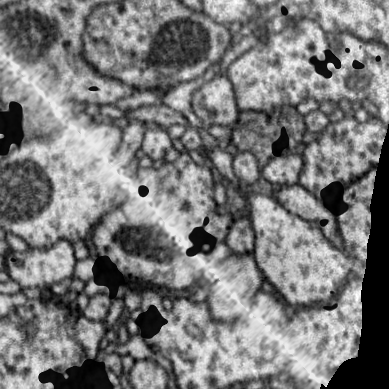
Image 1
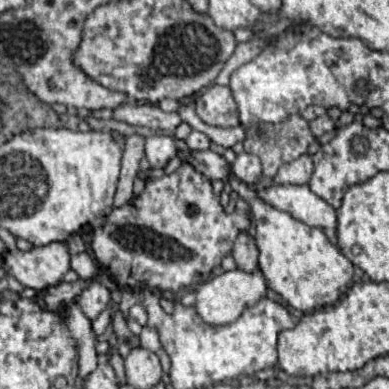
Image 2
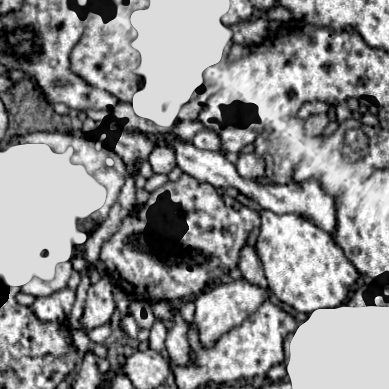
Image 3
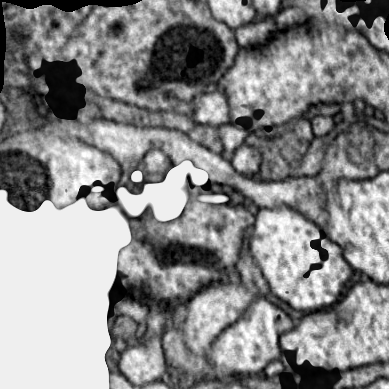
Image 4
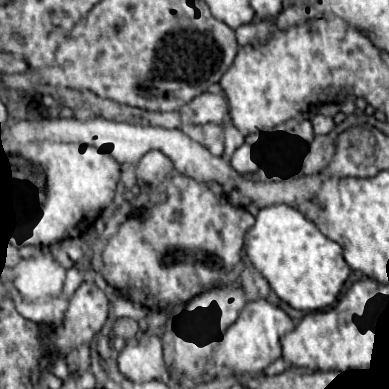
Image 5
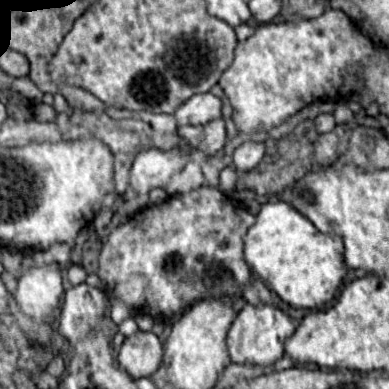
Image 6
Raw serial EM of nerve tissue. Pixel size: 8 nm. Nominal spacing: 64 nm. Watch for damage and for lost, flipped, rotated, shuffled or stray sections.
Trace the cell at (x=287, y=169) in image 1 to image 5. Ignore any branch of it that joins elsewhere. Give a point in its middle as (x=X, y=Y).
(x=321, y=151)

